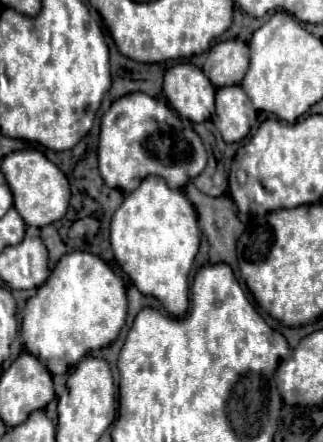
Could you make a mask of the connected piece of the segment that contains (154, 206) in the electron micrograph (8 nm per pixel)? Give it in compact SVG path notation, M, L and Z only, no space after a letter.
M156 175L146 177L136 191L126 195L110 225L110 245L119 267L142 295L158 299L174 317L188 311L188 275L200 249L200 237L194 205Z

